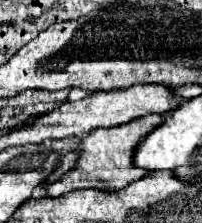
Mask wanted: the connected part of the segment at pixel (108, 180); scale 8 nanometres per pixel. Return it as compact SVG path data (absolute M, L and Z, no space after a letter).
M153 114L153 116L145 116L141 120L131 120L129 124L123 124L117 128L101 128L99 132L91 132L89 136L83 138L81 158L77 162L77 168L73 172L65 174L59 182L47 186L47 194L63 196L73 190L85 190L85 188L115 192L115 190L123 190L125 186L129 186L135 180L145 178L149 174L149 170L137 168L133 164L133 154L135 154L137 146L143 142L143 138L161 124L163 124L163 116Z

